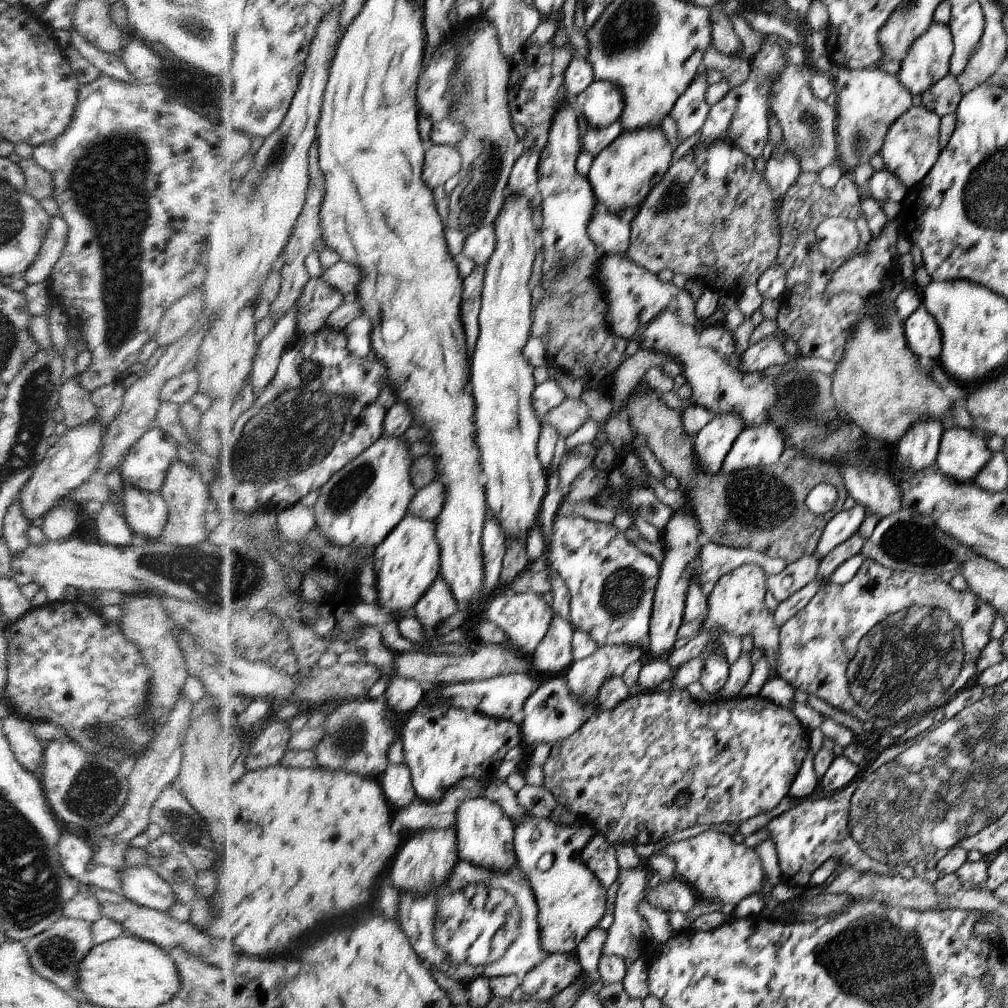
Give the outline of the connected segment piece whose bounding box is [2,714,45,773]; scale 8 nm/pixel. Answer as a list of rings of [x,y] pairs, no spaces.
[[[8,715],[2,721],[3,732],[10,742],[10,747],[16,760],[28,770],[34,772],[44,764],[44,745],[41,740],[34,736],[30,729],[30,721],[26,718]]]

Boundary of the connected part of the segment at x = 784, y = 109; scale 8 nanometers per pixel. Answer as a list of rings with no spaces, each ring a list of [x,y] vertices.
[[[786,64],[784,70],[776,76],[776,80],[772,82],[770,86],[770,92],[768,99],[773,114],[776,116],[784,132],[783,143],[792,150],[798,158],[800,158],[800,168],[802,172],[814,172],[820,174],[820,172],[827,166],[832,166],[840,163],[840,152],[838,152],[838,114],[835,107],[829,106],[826,101],[819,100],[814,97],[811,92],[808,80],[802,72],[802,66],[796,66],[792,64]]]

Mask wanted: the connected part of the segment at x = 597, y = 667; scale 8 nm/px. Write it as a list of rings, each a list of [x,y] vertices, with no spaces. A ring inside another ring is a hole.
[[[620,644],[620,646],[606,645],[599,646],[596,651],[583,660],[575,661],[571,664],[568,670],[564,673],[566,681],[569,682],[570,692],[574,692],[574,696],[580,700],[580,704],[592,704],[597,700],[600,688],[604,680],[612,678],[612,676],[622,677],[628,666],[637,660],[644,660],[647,653],[638,648],[636,644]]]

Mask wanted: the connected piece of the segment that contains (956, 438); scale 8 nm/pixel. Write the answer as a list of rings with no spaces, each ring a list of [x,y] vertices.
[[[950,425],[944,428],[936,468],[952,482],[974,483],[994,454],[981,434]]]

